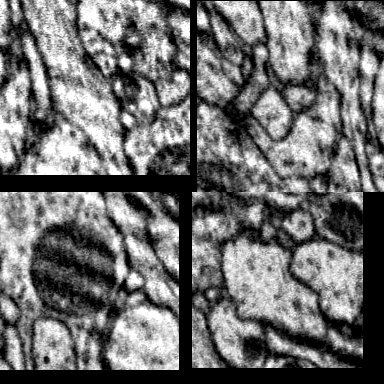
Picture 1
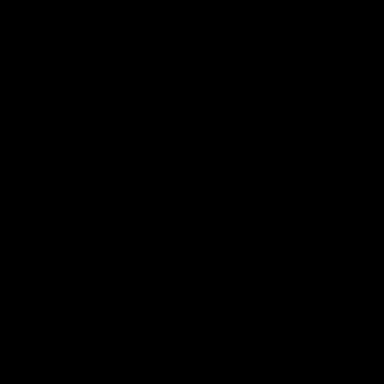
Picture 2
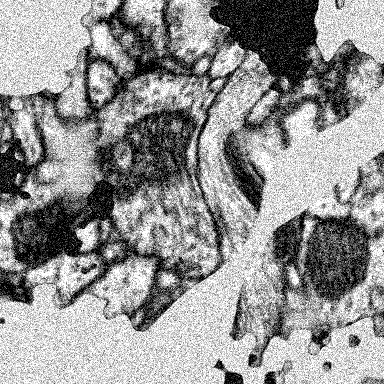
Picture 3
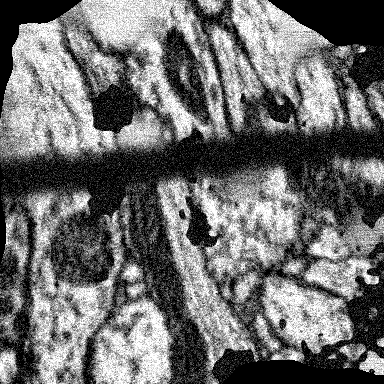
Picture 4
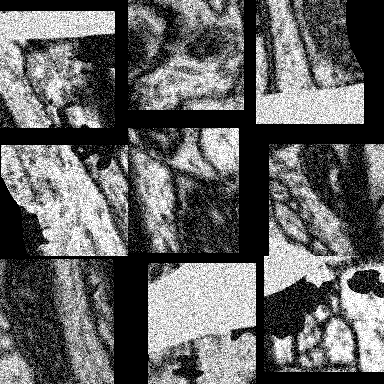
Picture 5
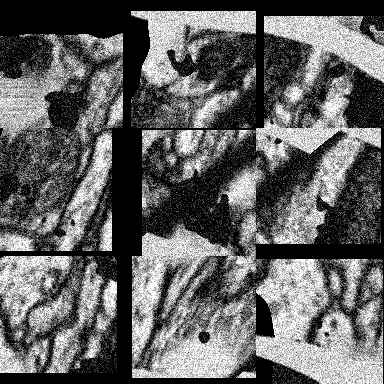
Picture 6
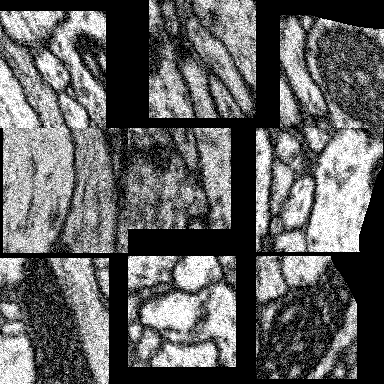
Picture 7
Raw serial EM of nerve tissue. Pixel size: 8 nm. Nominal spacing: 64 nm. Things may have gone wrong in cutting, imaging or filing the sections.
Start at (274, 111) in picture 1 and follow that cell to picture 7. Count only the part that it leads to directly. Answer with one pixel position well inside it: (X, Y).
(226, 105)

